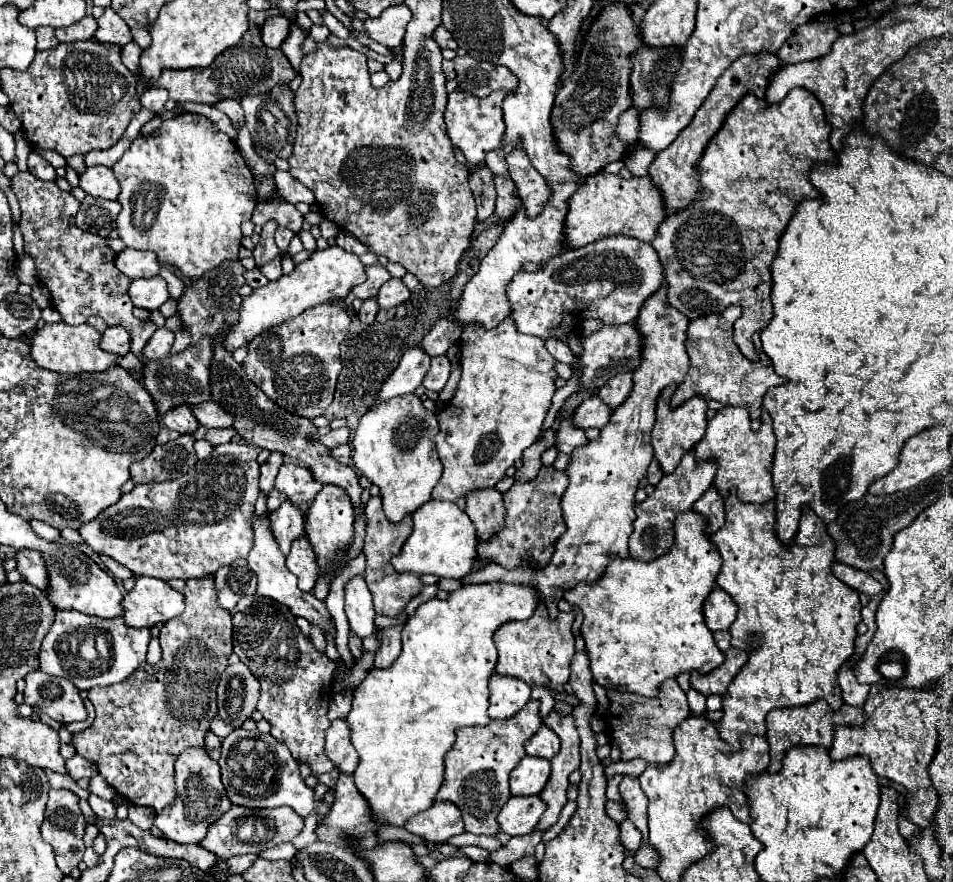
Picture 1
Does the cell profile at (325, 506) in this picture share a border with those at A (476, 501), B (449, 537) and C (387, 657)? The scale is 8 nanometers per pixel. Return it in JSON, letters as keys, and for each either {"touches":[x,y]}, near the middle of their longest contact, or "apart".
{"A":"apart","B":"apart","C":"apart"}

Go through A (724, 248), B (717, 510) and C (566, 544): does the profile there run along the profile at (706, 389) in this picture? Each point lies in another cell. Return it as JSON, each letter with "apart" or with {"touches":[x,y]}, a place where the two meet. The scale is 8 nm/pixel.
{"A":{"touches":[733,328]},"B":"apart","C":{"touches":[686,353]}}

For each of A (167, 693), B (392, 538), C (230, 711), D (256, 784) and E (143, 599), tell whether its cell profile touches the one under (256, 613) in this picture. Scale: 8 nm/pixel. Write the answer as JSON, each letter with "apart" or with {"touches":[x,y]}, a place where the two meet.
{"A":{"touches":[231,634]},"B":"apart","C":{"touches":[256,679]},"D":{"touches":[286,747]},"E":"apart"}

